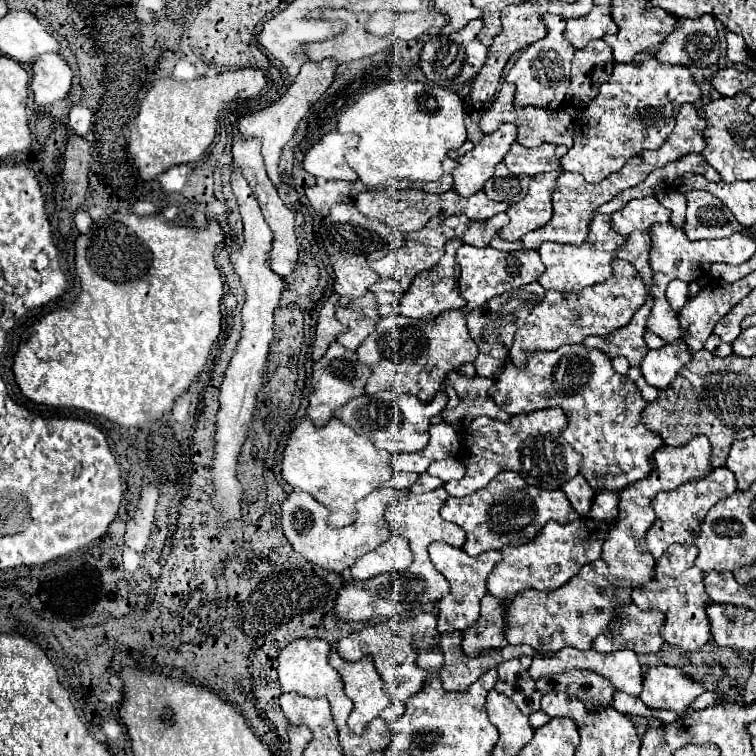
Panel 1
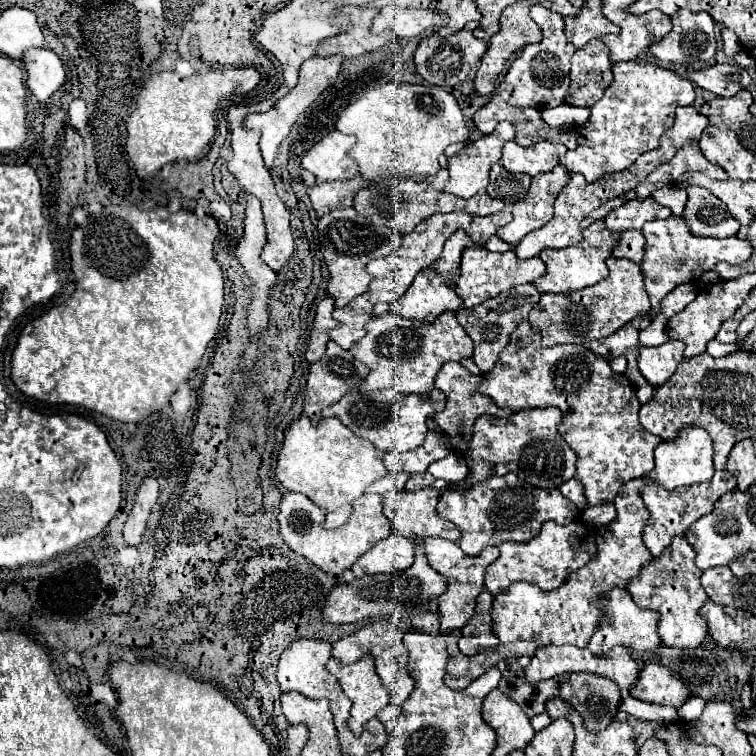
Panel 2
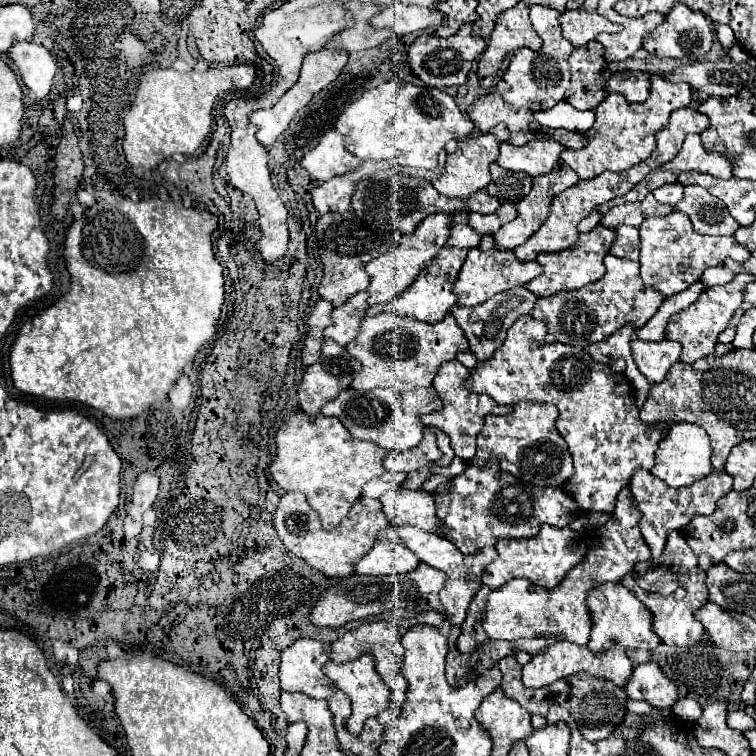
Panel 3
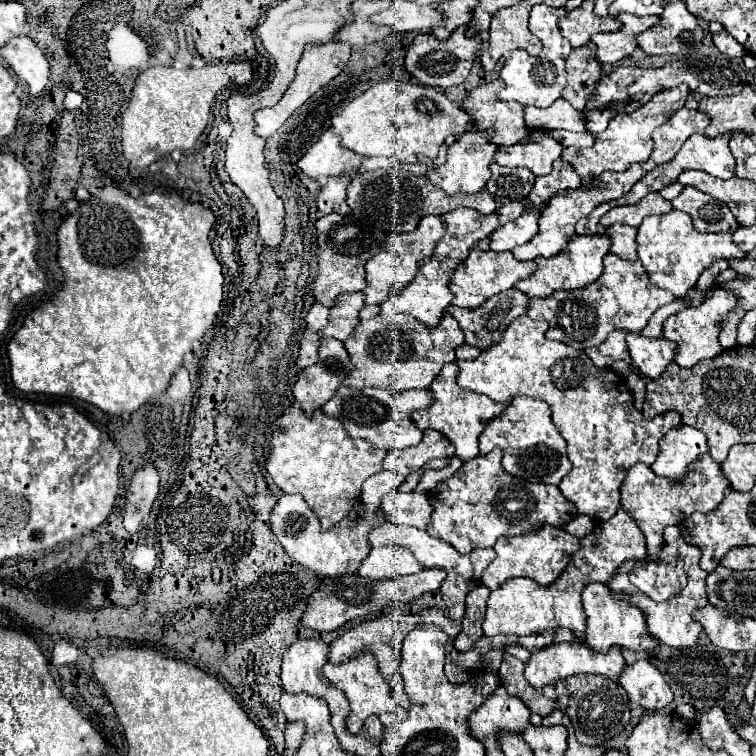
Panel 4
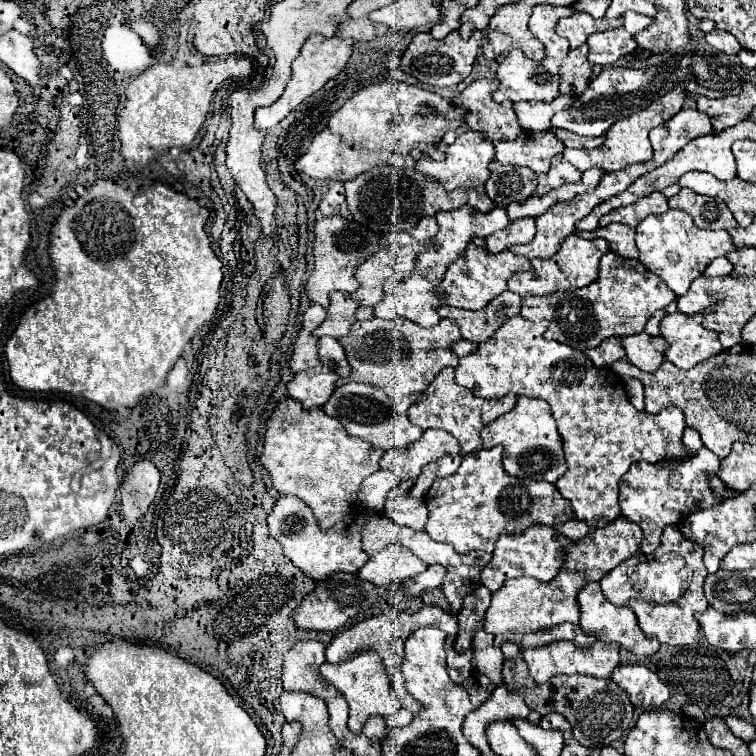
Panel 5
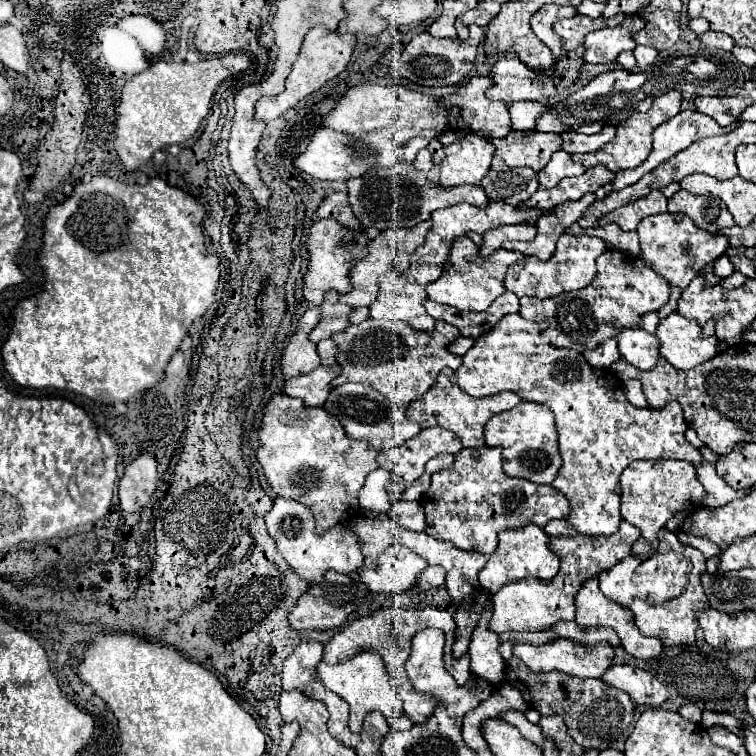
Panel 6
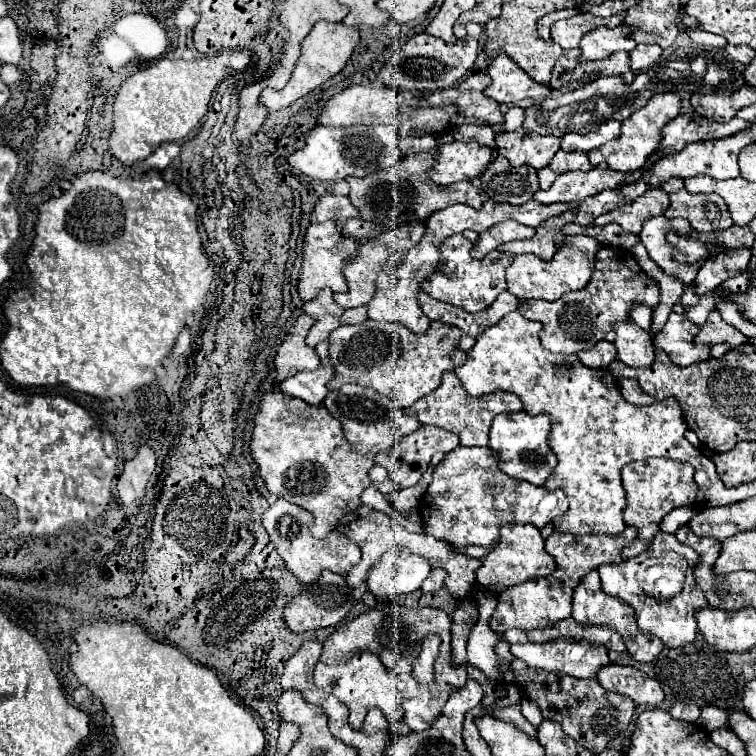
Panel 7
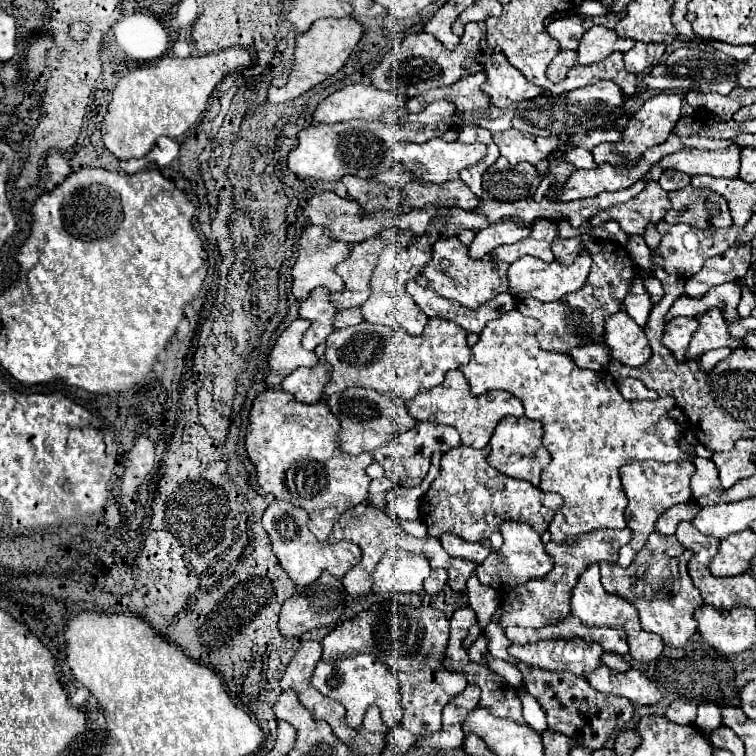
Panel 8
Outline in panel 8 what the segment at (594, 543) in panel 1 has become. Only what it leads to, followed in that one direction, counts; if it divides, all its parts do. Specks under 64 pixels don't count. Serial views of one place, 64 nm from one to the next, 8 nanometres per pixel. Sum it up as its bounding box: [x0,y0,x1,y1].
[476,522,554,594]

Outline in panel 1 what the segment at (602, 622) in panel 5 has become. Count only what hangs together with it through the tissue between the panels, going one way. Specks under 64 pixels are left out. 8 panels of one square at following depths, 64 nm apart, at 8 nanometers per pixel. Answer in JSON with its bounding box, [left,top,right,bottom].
[594,604,664,654]

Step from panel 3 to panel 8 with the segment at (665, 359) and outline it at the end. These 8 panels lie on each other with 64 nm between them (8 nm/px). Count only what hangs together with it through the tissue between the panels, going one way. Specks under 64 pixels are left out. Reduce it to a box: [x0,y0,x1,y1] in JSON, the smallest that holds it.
[604,310,652,366]

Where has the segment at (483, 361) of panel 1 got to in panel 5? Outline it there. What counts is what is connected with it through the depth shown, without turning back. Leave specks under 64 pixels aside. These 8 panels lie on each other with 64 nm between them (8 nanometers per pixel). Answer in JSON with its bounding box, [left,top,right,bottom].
[438,290,522,344]

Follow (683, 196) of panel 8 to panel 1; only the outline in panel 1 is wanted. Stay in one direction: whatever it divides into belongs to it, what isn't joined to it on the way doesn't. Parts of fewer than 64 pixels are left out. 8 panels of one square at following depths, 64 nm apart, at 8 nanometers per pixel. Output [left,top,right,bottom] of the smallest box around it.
[684,190,742,242]

